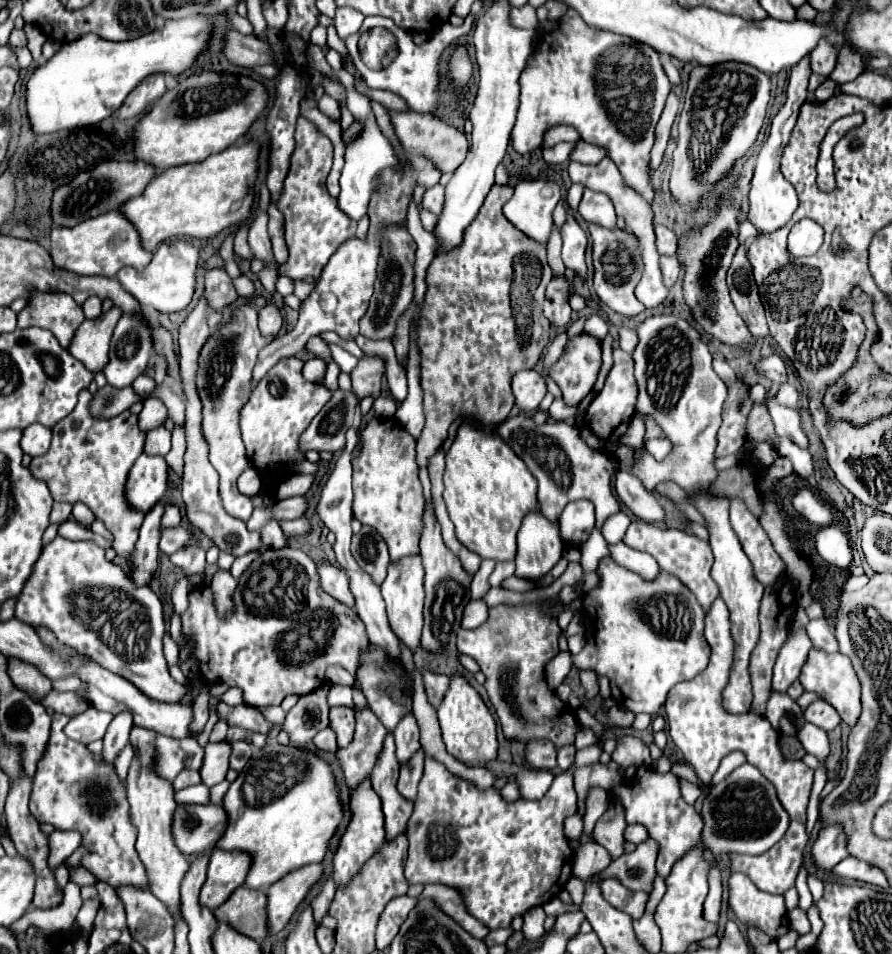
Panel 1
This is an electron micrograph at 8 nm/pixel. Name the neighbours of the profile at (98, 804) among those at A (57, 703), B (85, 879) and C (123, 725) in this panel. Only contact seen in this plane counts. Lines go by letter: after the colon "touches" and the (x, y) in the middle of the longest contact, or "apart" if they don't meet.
A: touches (62, 713)
B: touches (91, 873)
C: touches (106, 762)

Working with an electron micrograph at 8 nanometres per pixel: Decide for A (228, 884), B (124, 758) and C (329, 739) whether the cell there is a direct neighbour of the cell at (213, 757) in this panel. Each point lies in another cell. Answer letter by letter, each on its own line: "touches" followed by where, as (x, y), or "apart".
A: apart
B: apart
C: apart

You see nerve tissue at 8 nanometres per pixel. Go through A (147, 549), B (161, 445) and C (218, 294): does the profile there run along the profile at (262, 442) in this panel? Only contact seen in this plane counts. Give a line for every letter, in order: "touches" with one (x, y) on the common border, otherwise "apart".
A: apart
B: apart
C: apart

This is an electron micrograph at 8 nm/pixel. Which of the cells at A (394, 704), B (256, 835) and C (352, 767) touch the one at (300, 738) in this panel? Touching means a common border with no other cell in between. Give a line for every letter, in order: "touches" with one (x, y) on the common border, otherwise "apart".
A: apart
B: touches (296, 746)
C: apart

